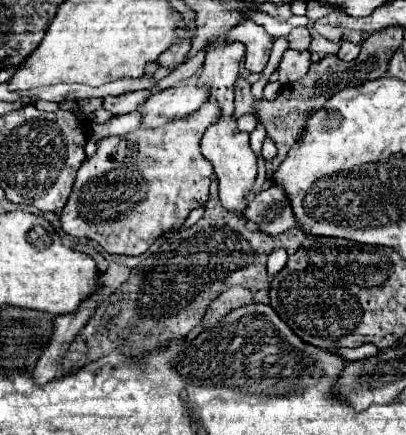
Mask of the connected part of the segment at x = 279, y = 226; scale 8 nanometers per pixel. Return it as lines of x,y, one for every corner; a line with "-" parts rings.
269,186
267,190
255,194
245,218
253,224
253,228
271,236
297,226
293,208
289,206
289,198
281,186

